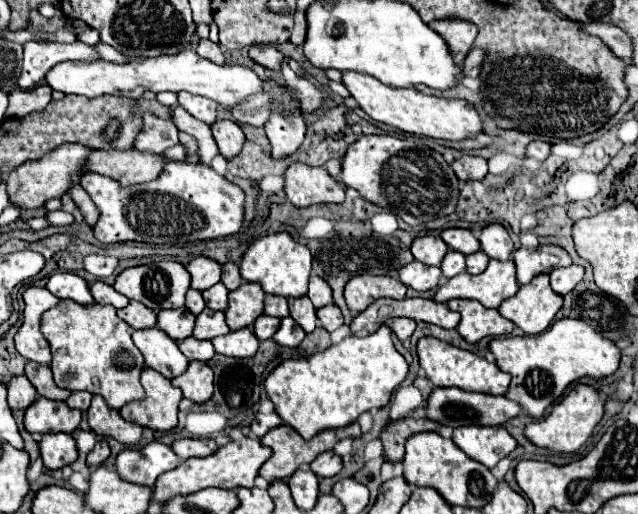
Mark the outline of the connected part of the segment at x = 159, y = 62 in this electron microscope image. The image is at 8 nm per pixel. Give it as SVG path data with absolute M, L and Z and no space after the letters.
M191 46L183 52L177 52L177 56L157 56L157 58L145 58L145 60L129 60L125 64L115 64L107 60L89 60L89 62L63 62L51 68L51 72L45 76L47 84L53 90L59 90L63 94L81 94L87 98L95 98L101 94L115 94L115 96L129 96L139 98L145 90L151 92L181 92L187 90L191 94L199 94L205 98L211 98L225 106L227 110L235 108L235 104L243 104L247 96L255 96L263 92L263 80L247 66L241 64L225 64L219 66L207 58L201 58Z

